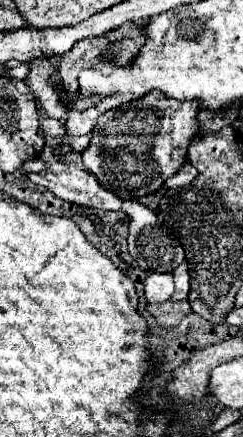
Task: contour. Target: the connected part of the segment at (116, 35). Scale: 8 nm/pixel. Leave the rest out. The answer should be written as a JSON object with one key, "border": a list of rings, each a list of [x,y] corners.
{"border":[[[125,22],[123,26],[119,26],[119,30],[109,30],[107,36],[97,36],[97,38],[85,38],[73,44],[73,48],[57,58],[57,70],[61,74],[61,84],[63,90],[73,96],[71,106],[79,112],[91,108],[93,104],[97,104],[99,100],[103,100],[103,94],[93,94],[93,96],[85,96],[79,92],[79,72],[81,70],[99,70],[101,74],[113,74],[115,70],[129,70],[135,62],[135,58],[139,56],[139,50],[143,48],[147,40],[147,34],[143,32],[143,26],[135,24],[135,22]]]}

